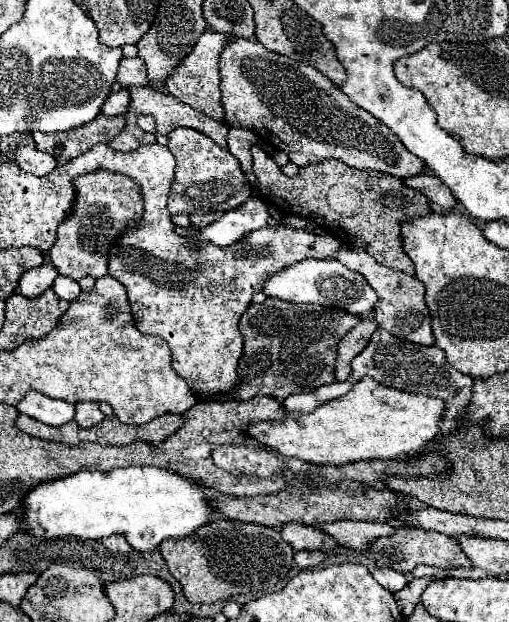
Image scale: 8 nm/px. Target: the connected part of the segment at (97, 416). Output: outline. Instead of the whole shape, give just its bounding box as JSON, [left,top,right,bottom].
[74,402,104,428]

